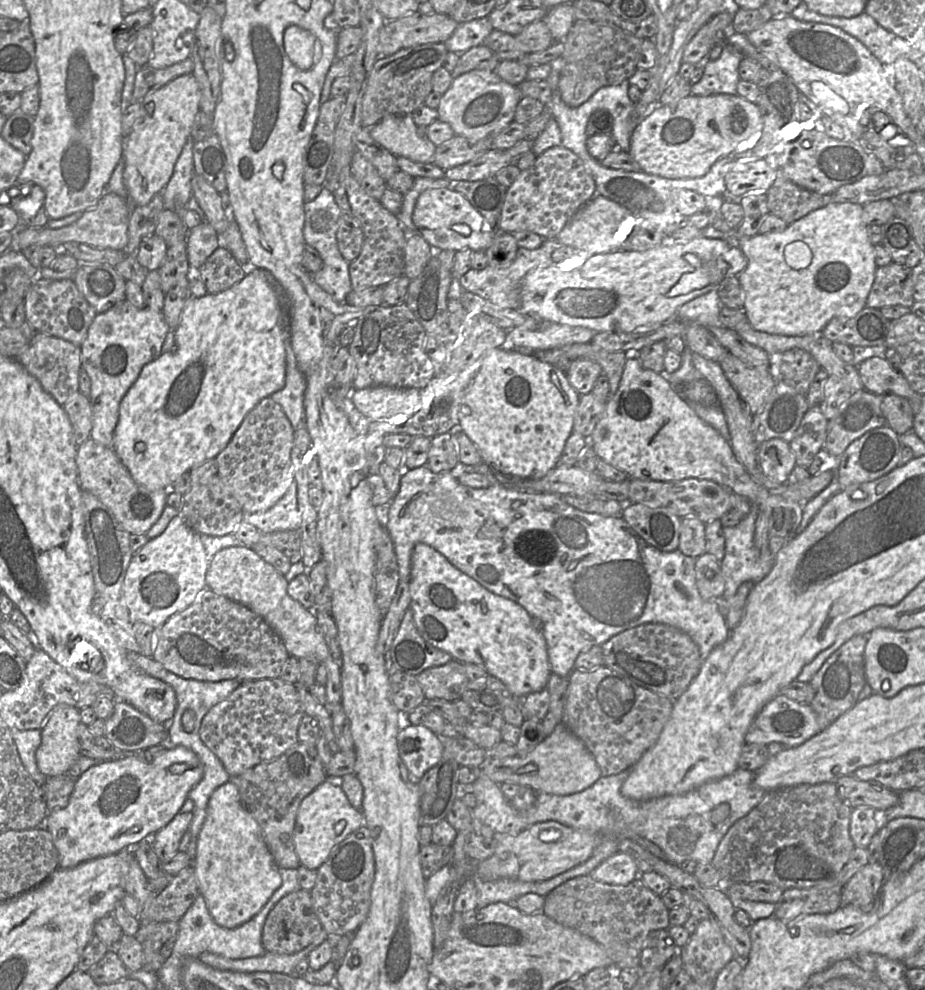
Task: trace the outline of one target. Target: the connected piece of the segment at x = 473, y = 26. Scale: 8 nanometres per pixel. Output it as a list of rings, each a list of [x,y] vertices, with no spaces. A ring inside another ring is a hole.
[[[488,18],[460,23],[444,45],[448,51],[462,54],[471,48],[483,45],[493,30]]]

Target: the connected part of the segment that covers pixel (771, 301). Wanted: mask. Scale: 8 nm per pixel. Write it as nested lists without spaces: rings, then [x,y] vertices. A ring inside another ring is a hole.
[[[846,197],[833,198],[832,201],[788,224],[784,230],[737,238],[735,230],[729,227],[720,212],[710,214],[710,225],[729,236],[728,242],[737,246],[744,256],[745,267],[735,276],[744,292],[743,311],[755,330],[784,336],[821,333],[831,319],[851,318],[866,306],[876,266],[864,222],[859,216],[859,201]],[[795,240],[805,242],[811,250],[812,259],[805,268],[791,268],[784,260],[784,246]]]

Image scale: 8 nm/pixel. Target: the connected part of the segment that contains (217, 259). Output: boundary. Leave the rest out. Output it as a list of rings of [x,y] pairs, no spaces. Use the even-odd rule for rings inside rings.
[[[223,245],[219,246],[194,275],[205,284],[208,294],[217,294],[241,282],[249,265],[241,265]]]

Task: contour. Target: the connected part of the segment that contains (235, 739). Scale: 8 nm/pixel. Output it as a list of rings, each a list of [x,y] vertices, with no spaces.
[[[278,678],[240,681],[241,684],[224,700],[213,706],[202,718],[199,737],[222,762],[230,778],[240,775],[262,762],[280,757],[297,744],[298,727],[305,715],[302,702],[294,684]]]

